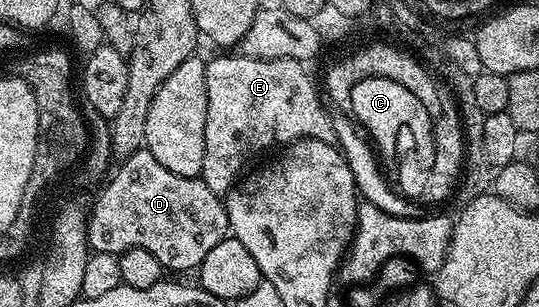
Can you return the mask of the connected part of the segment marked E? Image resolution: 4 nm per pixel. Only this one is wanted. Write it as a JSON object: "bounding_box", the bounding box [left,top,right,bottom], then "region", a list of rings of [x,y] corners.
{"bounding_box":[200,53,334,196],"region":[[[218,53],[214,60],[206,63],[208,117],[204,121],[204,165],[200,177],[212,193],[225,196],[247,170],[246,162],[269,147],[282,149],[299,139],[319,139],[324,143],[334,139],[331,112],[320,94],[319,84],[317,87],[310,80],[306,69],[306,63],[298,63],[295,59],[253,59],[241,53]]]}

